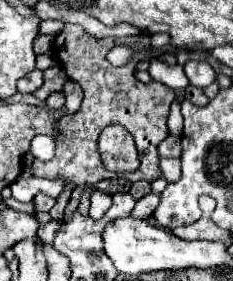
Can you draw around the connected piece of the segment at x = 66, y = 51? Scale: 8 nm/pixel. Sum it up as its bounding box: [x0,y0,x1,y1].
[30,24,174,186]

